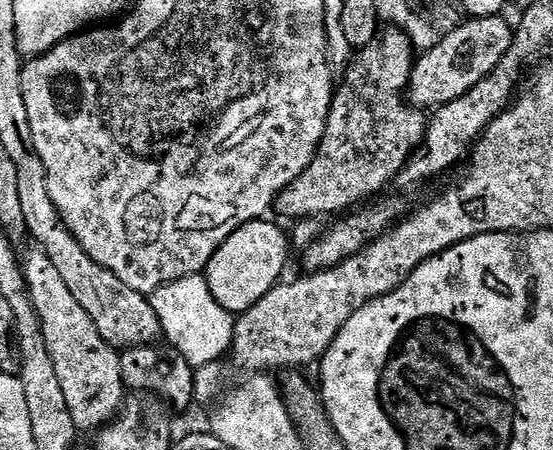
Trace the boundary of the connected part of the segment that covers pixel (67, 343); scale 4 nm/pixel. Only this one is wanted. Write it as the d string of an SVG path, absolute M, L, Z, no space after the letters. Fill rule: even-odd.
M32 246L29 249L22 256L26 286L30 302L34 302L34 310L38 310L42 338L46 338L46 350L50 350L50 359L54 361L66 406L70 406L70 418L74 418L74 426L81 433L95 433L115 418L126 399L120 352L111 348L102 334L98 334L98 326L94 326L90 314L78 306L62 274L58 274L58 266L54 266L40 248Z

